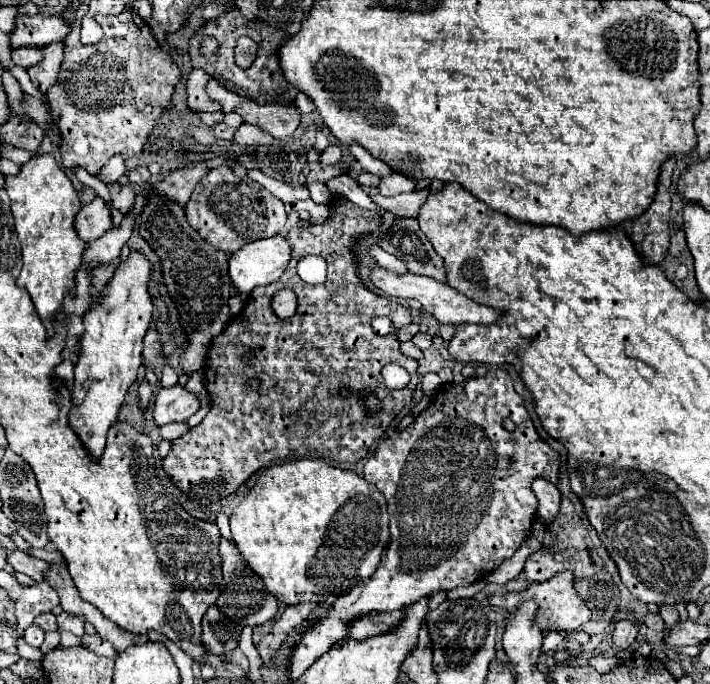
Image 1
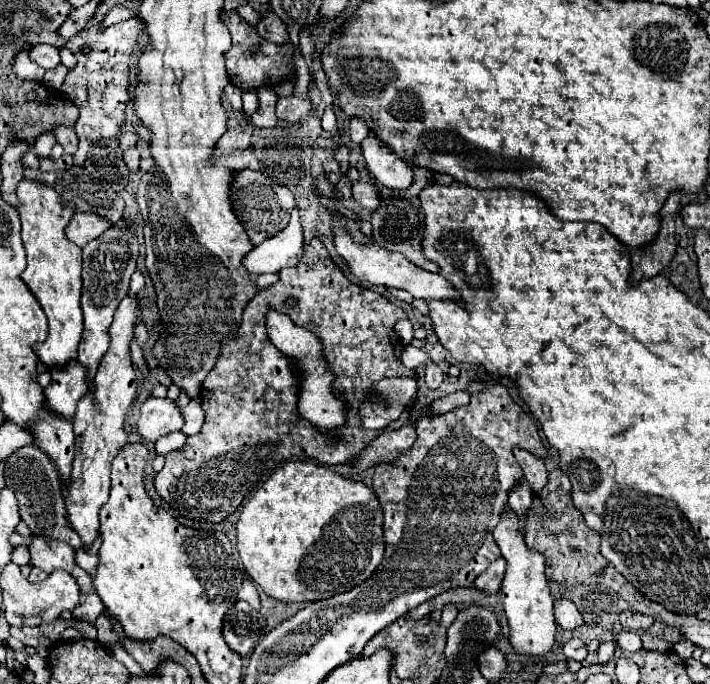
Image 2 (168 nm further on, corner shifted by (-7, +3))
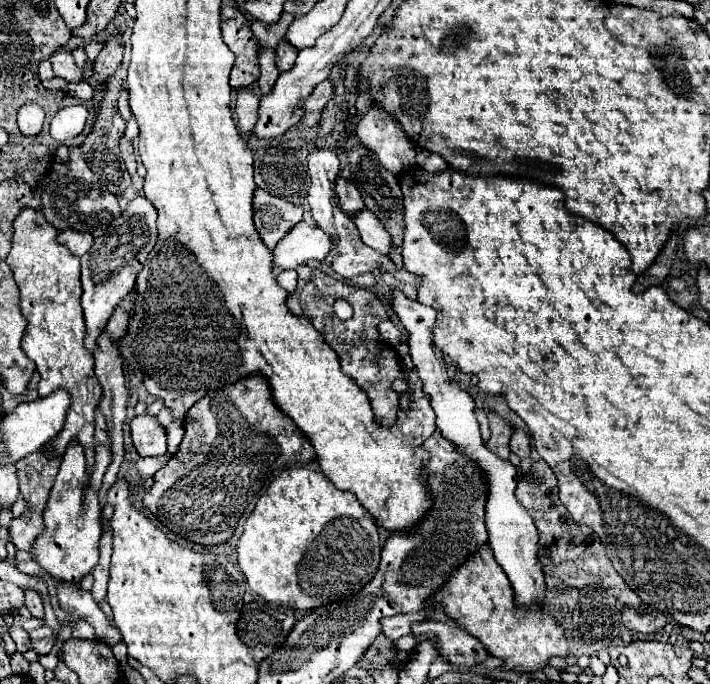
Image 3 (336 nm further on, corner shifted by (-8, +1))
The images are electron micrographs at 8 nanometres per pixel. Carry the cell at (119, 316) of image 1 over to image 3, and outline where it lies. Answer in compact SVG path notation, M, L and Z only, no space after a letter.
M97 410L95 416L95 466L91 476L85 472L85 454L81 444L69 444L69 450L63 456L63 462L59 466L55 484L49 492L49 500L43 510L43 524L45 530L35 538L31 544L31 558L57 582L67 582L75 588L79 588L79 582L83 576L87 576L97 560L99 560L99 538L101 538L101 508L97 500L97 492L101 488L101 480L105 474L105 468L111 464L111 440L109 430L105 426L103 414Z

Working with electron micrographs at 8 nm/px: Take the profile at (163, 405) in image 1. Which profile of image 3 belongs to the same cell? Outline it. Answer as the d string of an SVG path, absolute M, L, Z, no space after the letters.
M141 414L131 420L131 438L139 456L161 456L167 452L165 428L157 424L155 416Z

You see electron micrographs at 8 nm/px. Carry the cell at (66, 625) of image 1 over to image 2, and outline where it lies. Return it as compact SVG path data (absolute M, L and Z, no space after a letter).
M90 592L88 596L80 596L80 606L76 606L76 612L72 612L72 616L80 622L90 622L94 624L94 620L102 614L104 604L98 598L96 592Z

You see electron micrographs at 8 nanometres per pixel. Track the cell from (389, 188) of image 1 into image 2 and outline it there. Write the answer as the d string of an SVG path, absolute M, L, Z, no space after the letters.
M368 136L362 144L362 154L368 164L368 170L378 184L386 188L406 190L412 184L412 166L398 156L394 156L376 136Z

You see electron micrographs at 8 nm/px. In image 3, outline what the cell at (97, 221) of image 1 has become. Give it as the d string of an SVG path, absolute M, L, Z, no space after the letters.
M65 230L61 234L57 234L57 242L63 244L71 254L75 256L83 256L91 244L93 244L93 236L89 232L77 232L77 230Z

